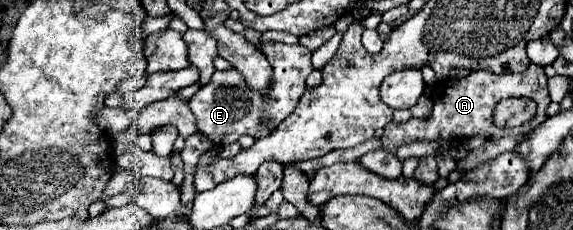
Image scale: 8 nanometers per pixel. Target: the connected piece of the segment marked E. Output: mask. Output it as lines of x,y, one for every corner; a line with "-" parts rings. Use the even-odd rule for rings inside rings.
269,42
265,44
265,54
269,56
269,64
273,66
273,84
269,96
247,94
243,76
239,76
239,72
231,68
225,72
215,70
211,82
199,88
199,92
189,100
189,108
197,118
197,130
203,132
211,142
231,144
237,142
243,134
249,134
253,138
265,136
263,120
271,122
271,128
275,128
281,118
291,114
291,110
297,106
299,96
305,92
305,78
313,72
311,50
301,44
287,46
279,42

